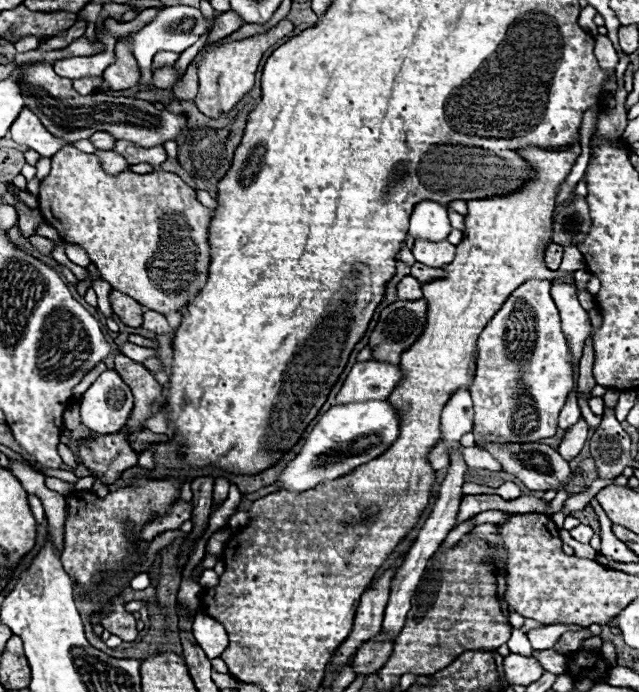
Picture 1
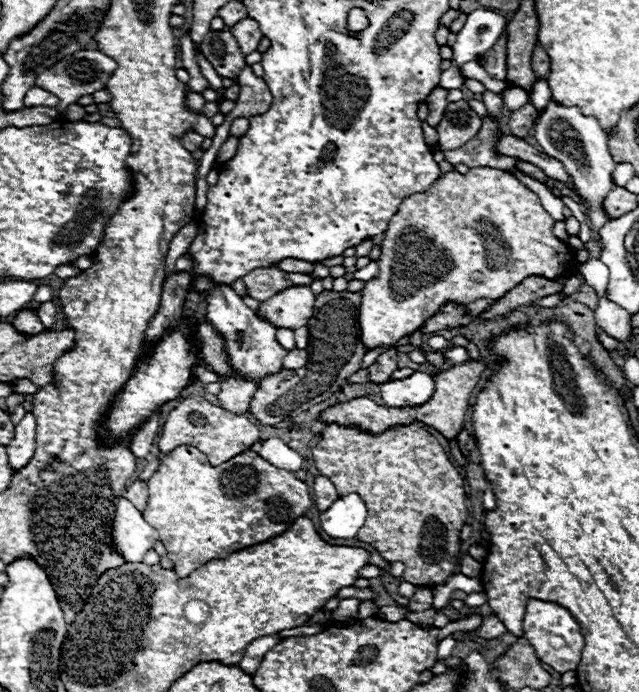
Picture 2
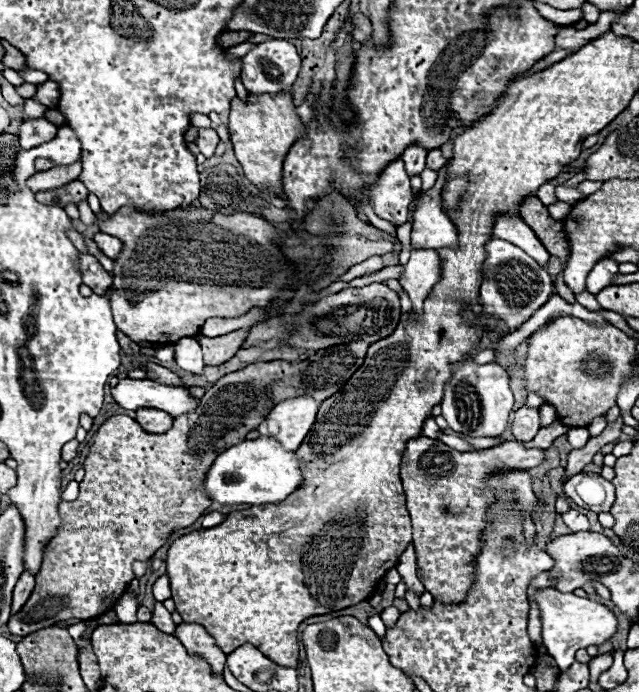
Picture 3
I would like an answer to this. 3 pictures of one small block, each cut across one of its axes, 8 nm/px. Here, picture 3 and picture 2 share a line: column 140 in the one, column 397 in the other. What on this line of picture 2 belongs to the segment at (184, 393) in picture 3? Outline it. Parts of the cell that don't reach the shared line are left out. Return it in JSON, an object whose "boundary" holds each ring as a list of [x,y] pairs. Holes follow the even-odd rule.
{"boundary":[[[414,372],[410,378],[404,380],[390,380],[380,384],[380,396],[386,406],[390,408],[404,408],[404,406],[420,406],[428,402],[434,392],[434,380],[428,374]]]}

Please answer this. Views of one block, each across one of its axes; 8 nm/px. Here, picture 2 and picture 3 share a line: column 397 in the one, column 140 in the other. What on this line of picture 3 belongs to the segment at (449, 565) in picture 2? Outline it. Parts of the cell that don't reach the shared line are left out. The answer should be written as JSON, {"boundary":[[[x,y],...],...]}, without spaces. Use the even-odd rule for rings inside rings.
{"boundary":[[[350,342],[340,346],[336,344],[318,350],[312,358],[306,358],[296,364],[284,360],[258,362],[246,366],[244,370],[226,374],[210,390],[206,390],[194,412],[174,418],[174,426],[166,434],[148,434],[130,416],[108,418],[94,434],[94,442],[84,462],[86,476],[80,482],[78,498],[72,502],[58,504],[62,526],[44,550],[42,566],[36,572],[36,586],[30,598],[20,608],[20,612],[14,612],[8,620],[10,634],[24,636],[40,628],[54,626],[60,620],[88,620],[104,614],[106,608],[110,610],[126,590],[128,582],[134,580],[132,562],[148,560],[176,528],[180,530],[194,524],[210,506],[210,498],[202,492],[200,486],[206,470],[212,466],[212,460],[226,448],[244,442],[246,434],[256,430],[256,426],[264,422],[264,418],[272,412],[276,404],[298,396],[312,396],[320,404],[324,402],[324,398],[336,394],[336,390],[340,390],[344,382],[348,382],[348,378],[360,368],[368,346],[368,342]]]}

